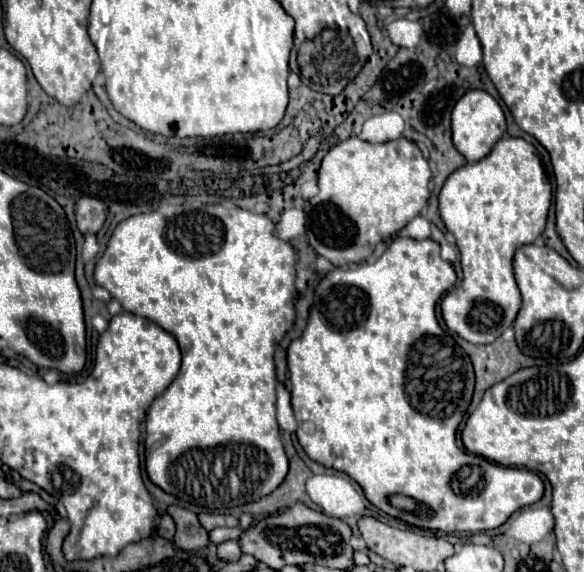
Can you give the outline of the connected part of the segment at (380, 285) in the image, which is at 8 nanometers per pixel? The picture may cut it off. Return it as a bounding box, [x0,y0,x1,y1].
[288,236,544,534]

